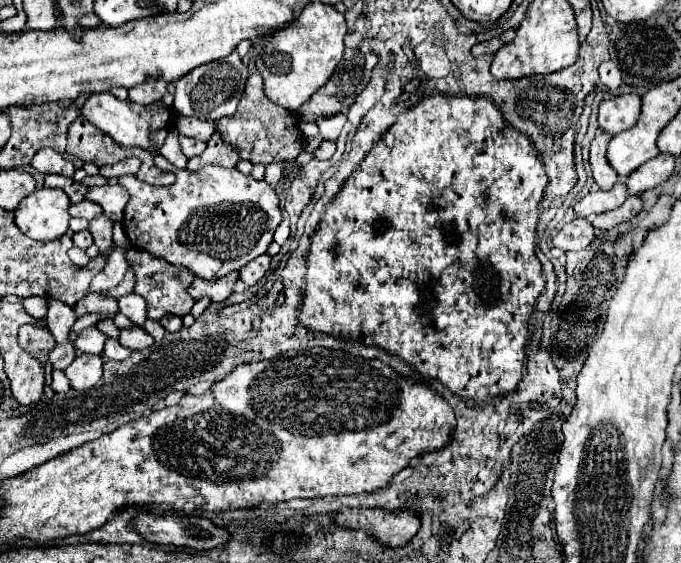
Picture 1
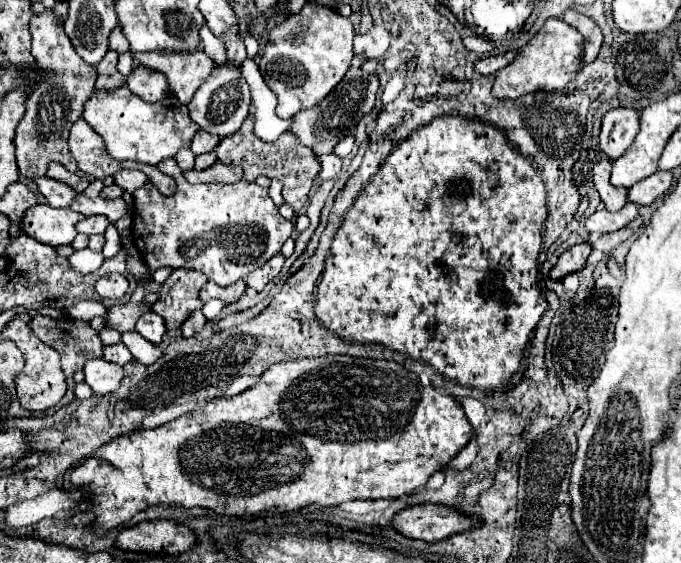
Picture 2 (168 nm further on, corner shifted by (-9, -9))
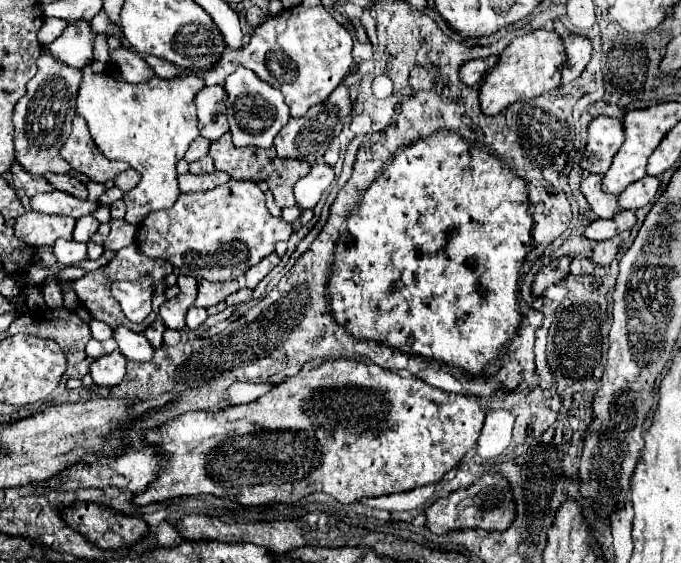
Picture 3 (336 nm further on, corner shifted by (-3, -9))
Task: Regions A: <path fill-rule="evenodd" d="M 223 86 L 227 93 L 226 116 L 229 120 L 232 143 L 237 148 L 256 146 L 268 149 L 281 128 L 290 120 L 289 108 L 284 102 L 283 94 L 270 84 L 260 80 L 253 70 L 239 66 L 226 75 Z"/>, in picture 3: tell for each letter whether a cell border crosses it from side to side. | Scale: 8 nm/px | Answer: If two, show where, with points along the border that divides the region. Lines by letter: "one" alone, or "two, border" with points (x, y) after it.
A: one

